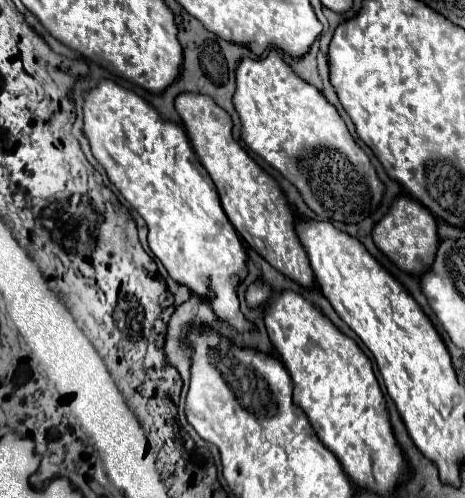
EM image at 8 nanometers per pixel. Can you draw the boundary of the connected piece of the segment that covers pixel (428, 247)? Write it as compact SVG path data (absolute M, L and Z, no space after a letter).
M400 196L392 202L388 214L374 226L372 230L374 244L404 272L412 276L422 276L430 270L436 250L438 250L438 234L436 234L436 218L428 208L424 208L414 198Z

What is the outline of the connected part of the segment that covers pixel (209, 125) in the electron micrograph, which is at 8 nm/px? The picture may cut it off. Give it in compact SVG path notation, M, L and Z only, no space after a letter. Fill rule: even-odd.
M184 92L176 96L176 110L184 122L186 134L194 152L198 154L202 166L208 170L214 180L222 208L236 228L236 232L256 250L268 264L272 264L278 272L298 282L304 288L314 286L314 272L308 264L306 252L294 230L294 212L286 202L284 192L278 182L266 174L248 154L246 150L232 138L232 120L230 116L214 104L214 100L206 94Z

